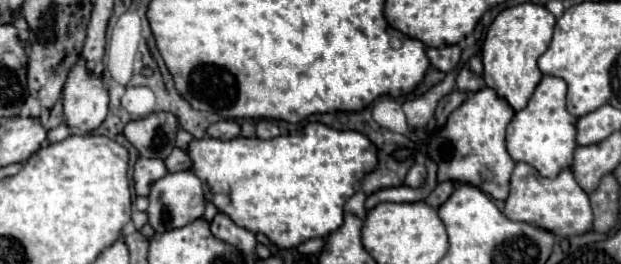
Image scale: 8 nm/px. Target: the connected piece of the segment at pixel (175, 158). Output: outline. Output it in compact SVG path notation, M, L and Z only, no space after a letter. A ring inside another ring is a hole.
M175 149L167 159L165 159L165 167L169 173L177 173L177 171L185 171L191 167L191 161L187 157L187 153L183 149Z

